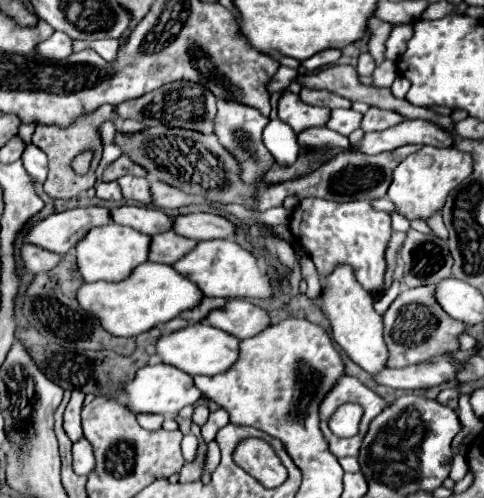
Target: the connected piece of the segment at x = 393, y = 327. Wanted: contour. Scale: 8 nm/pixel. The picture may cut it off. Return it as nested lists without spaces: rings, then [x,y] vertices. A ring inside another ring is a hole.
[[[418,286],[404,290],[384,314],[384,342],[388,346],[388,368],[406,368],[420,364],[436,354],[458,350],[458,334],[466,328],[462,322],[450,318],[432,296],[432,286]]]

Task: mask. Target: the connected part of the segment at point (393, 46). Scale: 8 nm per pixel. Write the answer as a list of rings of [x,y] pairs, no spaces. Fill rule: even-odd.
[[[412,24],[394,26],[390,36],[388,36],[388,42],[386,42],[386,60],[396,62],[398,56],[406,50],[406,44],[412,38],[412,34],[414,34],[414,26]]]

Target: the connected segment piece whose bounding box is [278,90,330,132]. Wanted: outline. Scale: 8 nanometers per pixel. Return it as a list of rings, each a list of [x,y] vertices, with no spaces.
[[[282,90],[282,96],[278,100],[278,118],[292,126],[294,132],[302,132],[310,126],[326,126],[328,112],[328,108],[304,104],[298,94],[292,94],[290,90]]]

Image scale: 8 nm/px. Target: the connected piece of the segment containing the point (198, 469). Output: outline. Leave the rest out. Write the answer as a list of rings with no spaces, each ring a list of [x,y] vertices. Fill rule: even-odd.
[[[192,424],[192,434],[198,438],[198,454],[194,458],[194,462],[184,464],[180,472],[180,482],[194,482],[200,480],[202,476],[202,466],[204,466],[204,458],[206,458],[206,442],[200,434],[200,426]]]

